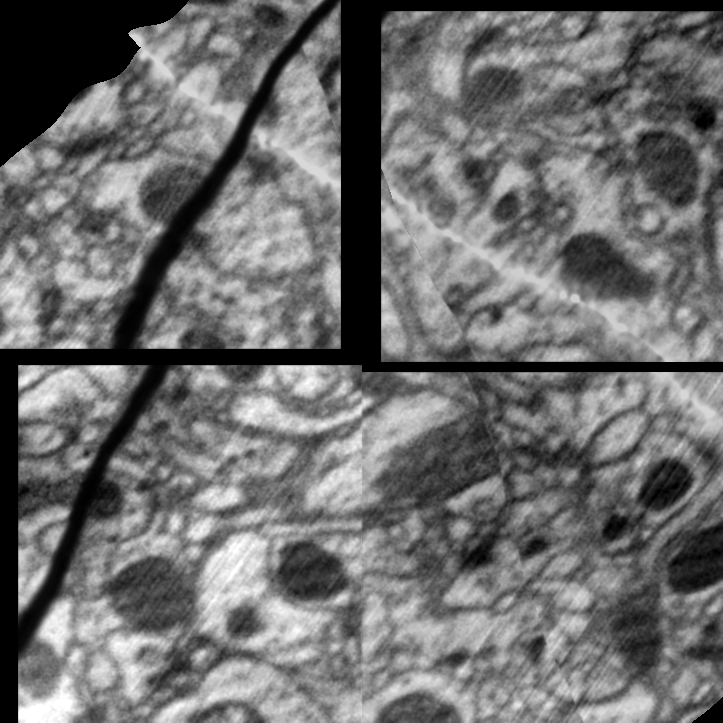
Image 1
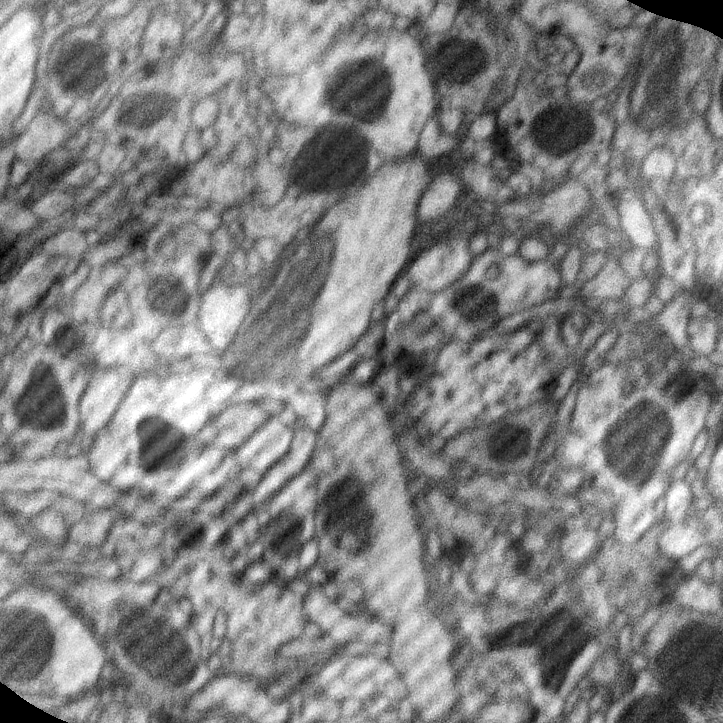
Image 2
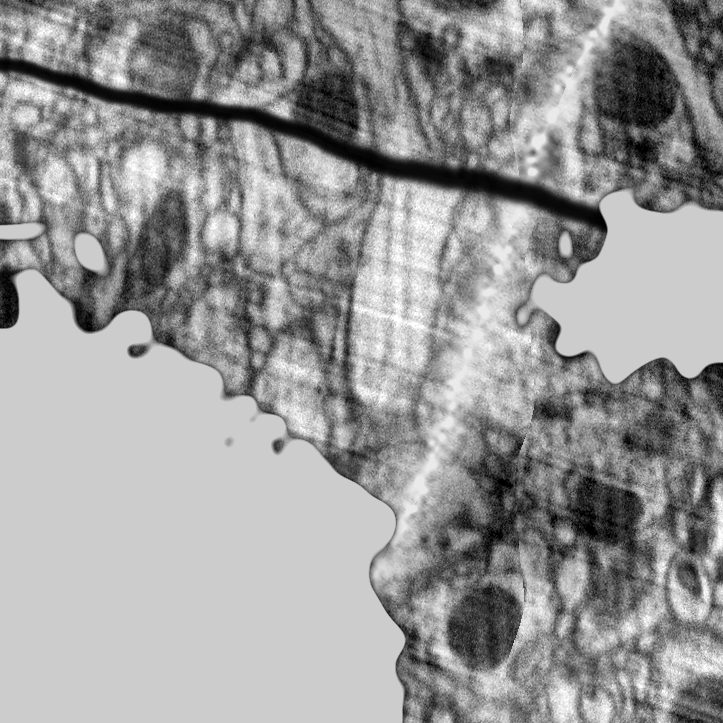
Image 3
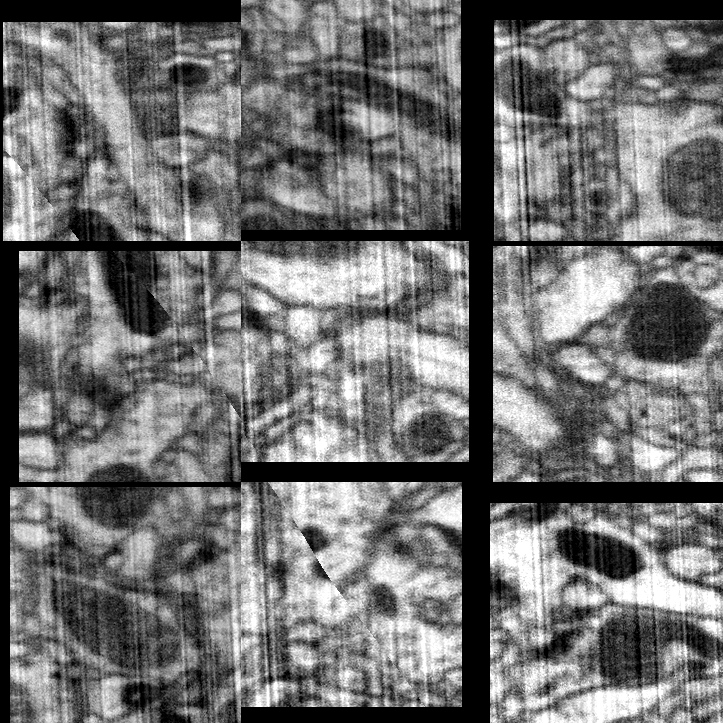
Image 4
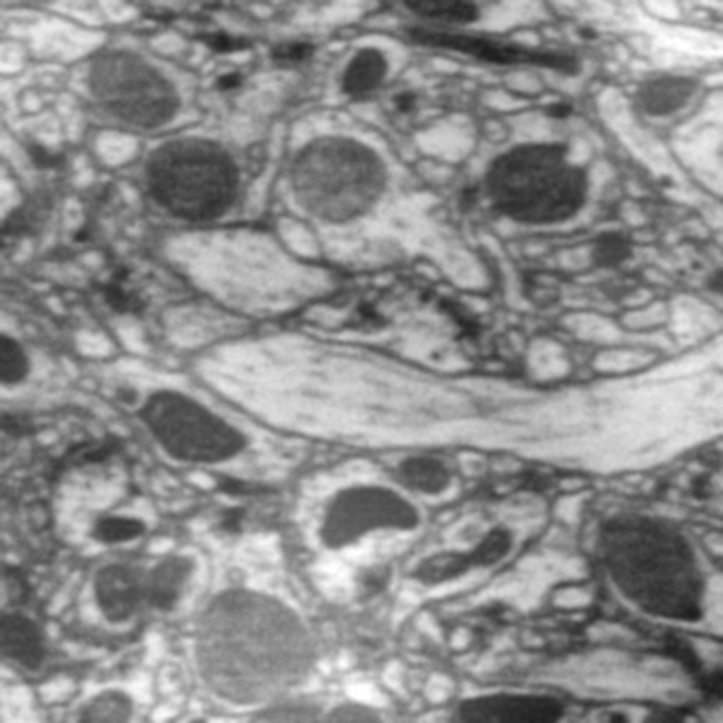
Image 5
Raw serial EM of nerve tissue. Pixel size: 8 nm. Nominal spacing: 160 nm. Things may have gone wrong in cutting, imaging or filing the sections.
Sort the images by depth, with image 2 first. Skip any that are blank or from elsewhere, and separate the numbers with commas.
2, 1, 4, 3, 5

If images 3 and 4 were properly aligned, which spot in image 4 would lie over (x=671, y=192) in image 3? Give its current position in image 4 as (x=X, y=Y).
(x=522, y=680)

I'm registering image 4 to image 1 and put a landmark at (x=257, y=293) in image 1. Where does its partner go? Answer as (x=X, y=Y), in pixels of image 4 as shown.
(x=359, y=433)

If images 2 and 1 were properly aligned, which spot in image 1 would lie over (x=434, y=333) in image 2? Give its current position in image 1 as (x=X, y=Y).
(x=302, y=373)

